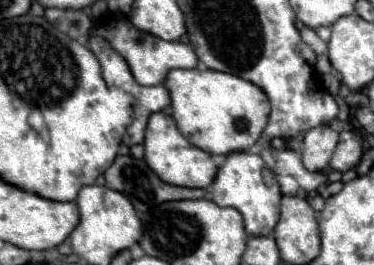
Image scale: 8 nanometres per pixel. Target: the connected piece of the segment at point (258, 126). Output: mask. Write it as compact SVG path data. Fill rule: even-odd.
M174 69L168 73L164 85L172 97L172 117L176 119L180 133L206 153L230 155L248 151L258 143L268 125L270 101L266 93L232 73L212 69Z

